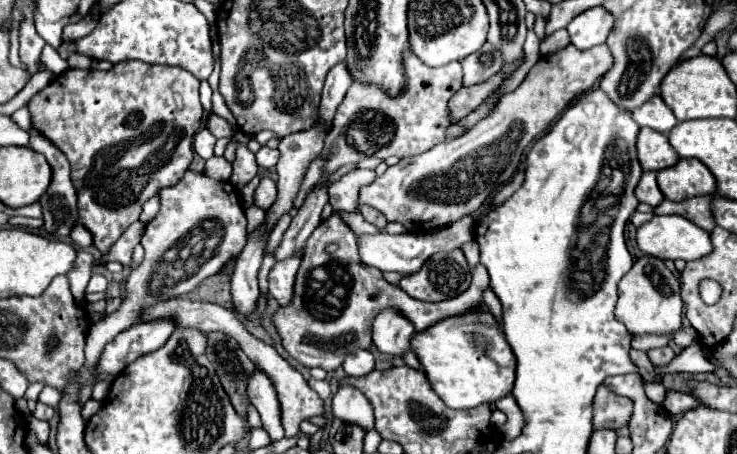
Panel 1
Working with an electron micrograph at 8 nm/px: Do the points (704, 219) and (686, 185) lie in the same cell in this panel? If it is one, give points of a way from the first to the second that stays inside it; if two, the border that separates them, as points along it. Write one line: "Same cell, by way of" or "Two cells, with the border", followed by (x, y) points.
Two cells, with the border (665, 199), (670, 199), (674, 202), (681, 202), (682, 200), (687, 200), (688, 198), (695, 198), (698, 196), (705, 196), (717, 193)

